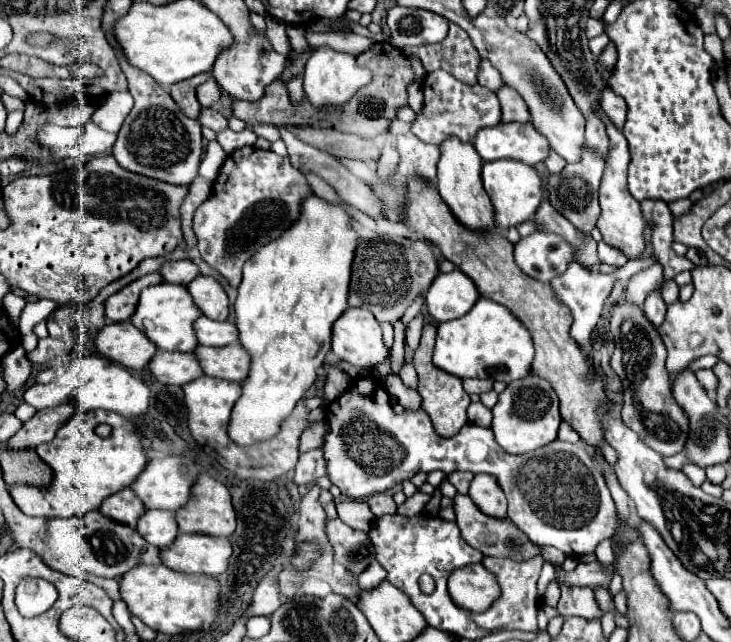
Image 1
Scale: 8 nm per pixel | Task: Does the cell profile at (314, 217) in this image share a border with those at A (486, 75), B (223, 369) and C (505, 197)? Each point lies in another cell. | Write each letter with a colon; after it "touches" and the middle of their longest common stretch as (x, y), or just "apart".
A: apart
B: touches (249, 360)
C: apart

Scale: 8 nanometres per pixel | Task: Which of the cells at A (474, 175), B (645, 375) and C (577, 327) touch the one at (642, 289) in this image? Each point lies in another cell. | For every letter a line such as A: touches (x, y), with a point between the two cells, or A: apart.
A: apart
B: touches (631, 305)
C: touches (640, 271)

